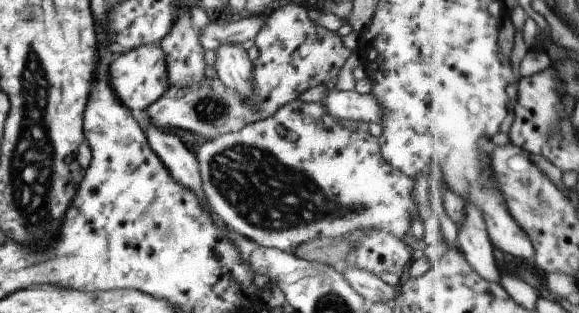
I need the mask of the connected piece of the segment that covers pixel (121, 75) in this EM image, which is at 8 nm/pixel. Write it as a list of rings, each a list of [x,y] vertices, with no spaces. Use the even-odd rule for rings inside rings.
[[[159,43],[152,45],[142,45],[132,51],[122,53],[111,58],[106,64],[106,77],[108,85],[128,111],[142,111],[151,103],[154,103],[165,91],[168,85],[166,79],[166,65],[164,65],[164,53],[160,49]]]

